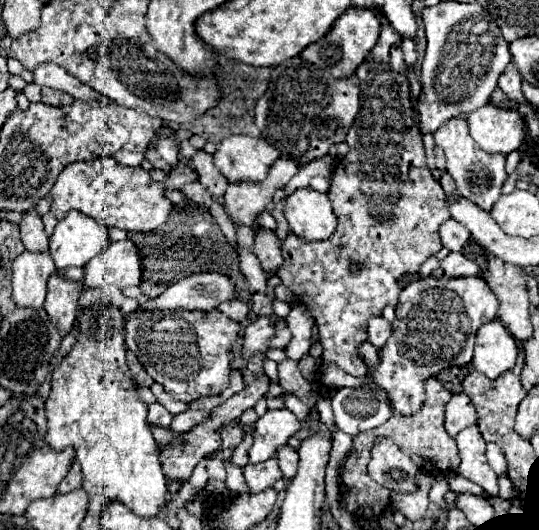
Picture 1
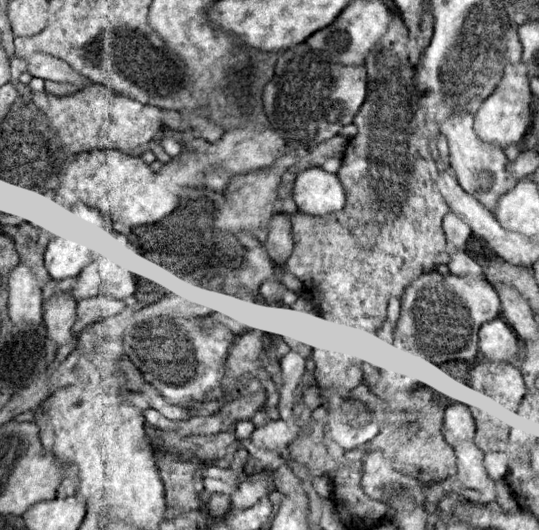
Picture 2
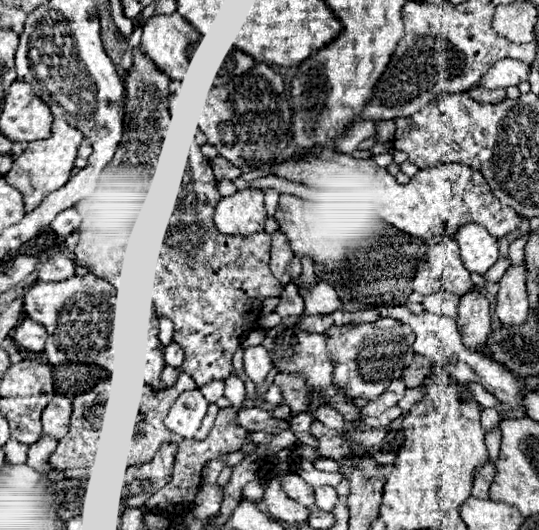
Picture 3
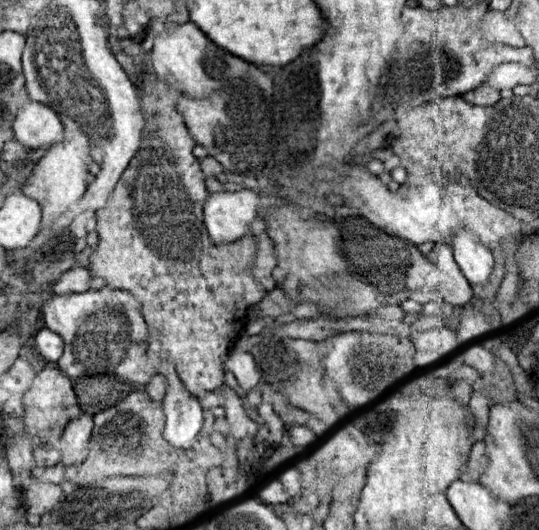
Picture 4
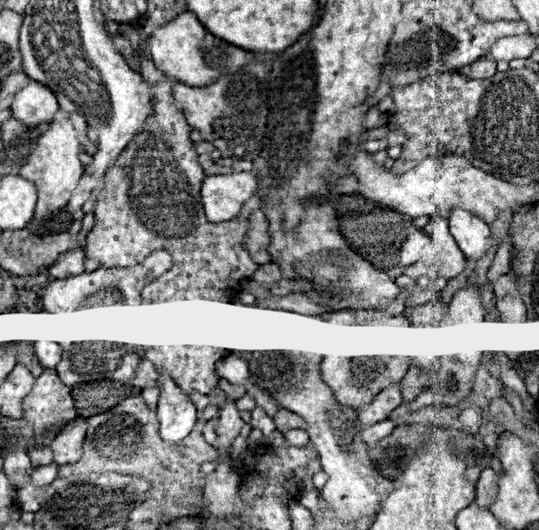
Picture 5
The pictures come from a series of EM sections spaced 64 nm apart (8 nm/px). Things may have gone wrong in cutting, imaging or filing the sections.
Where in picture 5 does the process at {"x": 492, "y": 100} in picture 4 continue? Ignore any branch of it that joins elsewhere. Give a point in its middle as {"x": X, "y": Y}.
{"x": 484, "y": 67}

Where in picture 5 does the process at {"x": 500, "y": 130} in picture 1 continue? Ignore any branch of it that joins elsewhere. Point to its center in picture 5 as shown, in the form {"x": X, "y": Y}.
{"x": 34, "y": 104}

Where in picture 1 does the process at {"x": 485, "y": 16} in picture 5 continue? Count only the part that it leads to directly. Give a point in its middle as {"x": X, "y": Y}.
{"x": 22, "y": 12}

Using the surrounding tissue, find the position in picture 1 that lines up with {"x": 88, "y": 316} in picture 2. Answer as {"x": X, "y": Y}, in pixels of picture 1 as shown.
{"x": 92, "y": 309}

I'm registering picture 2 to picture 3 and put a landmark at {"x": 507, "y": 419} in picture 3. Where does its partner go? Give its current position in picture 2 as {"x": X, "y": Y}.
{"x": 32, "y": 421}

